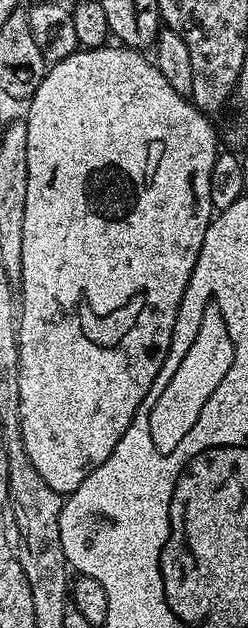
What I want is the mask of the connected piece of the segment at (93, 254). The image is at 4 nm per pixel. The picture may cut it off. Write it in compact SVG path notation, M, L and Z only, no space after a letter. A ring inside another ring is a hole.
M105 46L103 48L77 50L70 54L68 58L63 58L61 61L53 63L45 71L44 77L41 78L41 84L38 86L37 92L26 104L26 107L28 107L28 113L26 113L28 121L28 129L26 130L26 170L28 171L28 177L26 178L26 218L22 218L22 270L18 274L18 280L20 280L18 292L20 296L21 294L24 295L24 300L22 298L19 301L20 377L18 378L18 394L20 395L20 438L25 446L26 457L33 464L34 470L42 476L43 482L46 482L50 489L61 494L78 490L78 486L82 486L82 482L86 482L88 475L94 470L98 470L98 466L102 466L102 462L106 462L106 458L110 458L110 454L114 454L114 446L118 446L122 434L126 434L130 422L134 422L136 411L142 402L142 398L146 398L146 394L150 394L150 386L154 382L154 378L158 378L158 370L162 370L162 362L166 362L166 354L170 350L170 342L174 334L174 318L178 314L178 306L182 302L182 294L190 282L190 274L194 270L194 262L198 262L198 254L202 250L202 238L206 238L206 230L214 215L214 209L210 202L210 170L214 170L218 147L216 148L216 128L208 121L211 119L201 112L189 97L180 96L178 90L174 90L174 86L170 86L170 82L166 82L166 78L162 78L162 70L158 70L149 57L148 60L144 57L147 55L143 51L123 46L112 47Z

